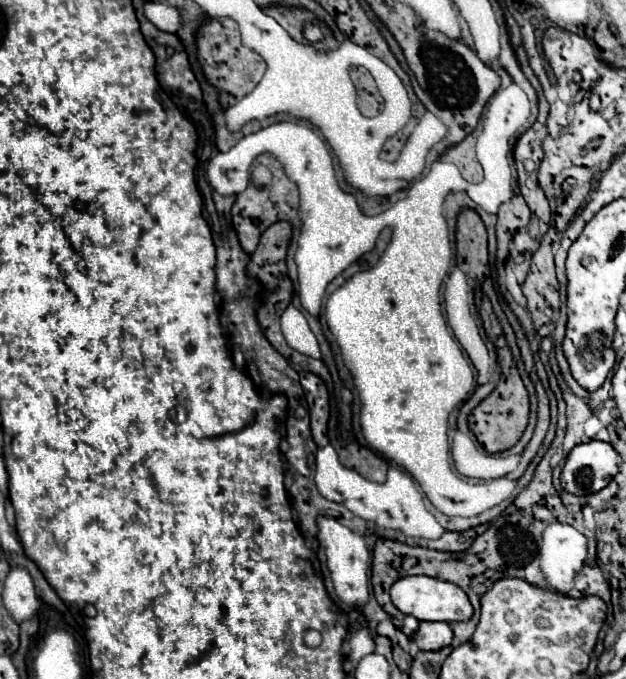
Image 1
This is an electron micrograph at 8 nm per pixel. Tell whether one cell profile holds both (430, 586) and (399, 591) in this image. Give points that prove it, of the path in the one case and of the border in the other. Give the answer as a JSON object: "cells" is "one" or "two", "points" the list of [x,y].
{"cells":"one","points":[[406,588]]}

